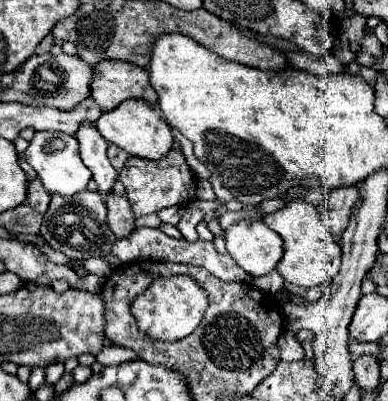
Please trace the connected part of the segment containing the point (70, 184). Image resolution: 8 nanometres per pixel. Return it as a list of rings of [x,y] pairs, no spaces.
[[[57,130],[35,132],[35,136],[29,142],[29,148],[25,150],[23,158],[33,166],[33,170],[43,180],[43,186],[47,188],[49,194],[73,196],[75,192],[83,190],[87,186],[87,182],[91,180],[91,172],[85,168],[81,156],[79,156],[77,138],[69,136],[65,132],[57,132]]]

